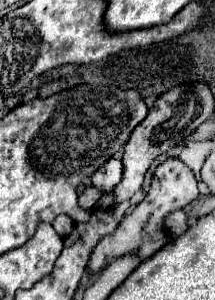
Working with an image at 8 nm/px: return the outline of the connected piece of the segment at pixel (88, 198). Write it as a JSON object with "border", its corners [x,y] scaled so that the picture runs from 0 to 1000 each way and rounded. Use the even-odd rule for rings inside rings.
{"border":[[[400,607],[400,627],[391,627],[391,640],[372,647],[372,660],[363,660],[363,687],[419,700],[419,693],[465,667],[465,653],[474,653],[474,633],[447,627],[447,620],[428,620],[419,607]]]}

